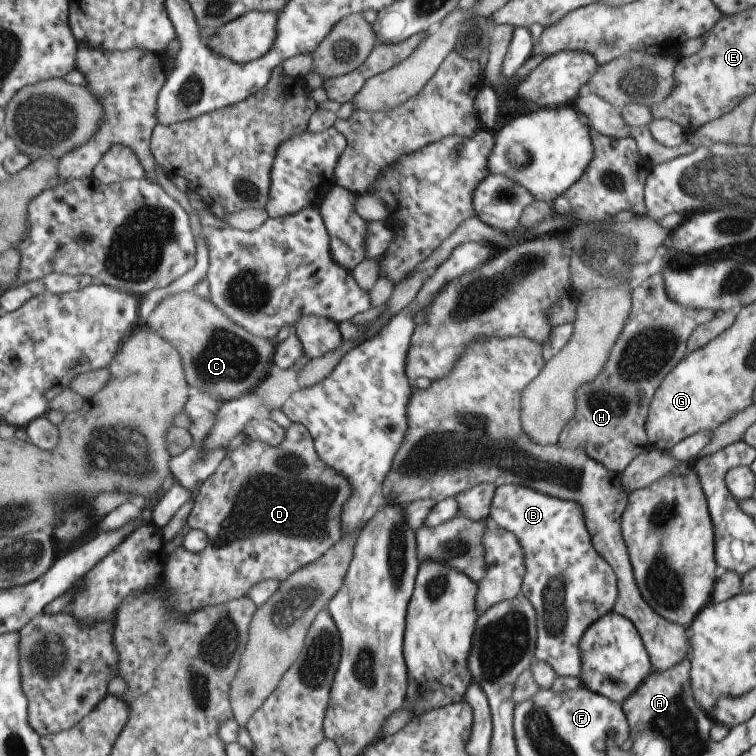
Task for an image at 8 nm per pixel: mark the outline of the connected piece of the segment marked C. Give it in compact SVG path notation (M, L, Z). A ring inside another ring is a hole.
M193 291L163 297L141 323L164 337L182 355L187 383L192 389L230 401L245 395L265 378L273 346L263 337L253 336L230 319L211 301Z

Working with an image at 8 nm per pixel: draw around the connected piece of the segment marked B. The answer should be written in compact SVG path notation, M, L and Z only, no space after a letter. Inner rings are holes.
M515 483L499 485L490 504L489 521L512 532L519 541L525 570L520 594L530 601L536 614L537 642L535 661L546 662L557 677L580 675L580 650L578 644L583 631L597 619L612 610L617 591L616 578L611 567L595 552L593 541L587 532L582 509L575 501L558 499Z

